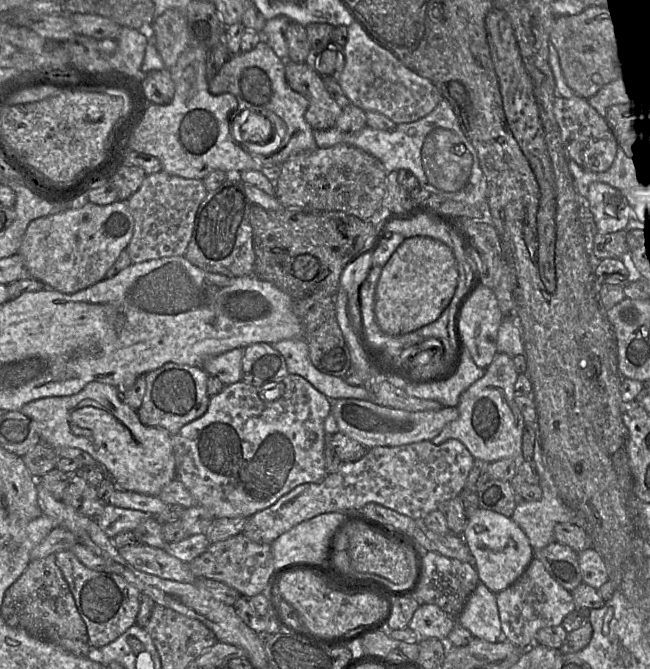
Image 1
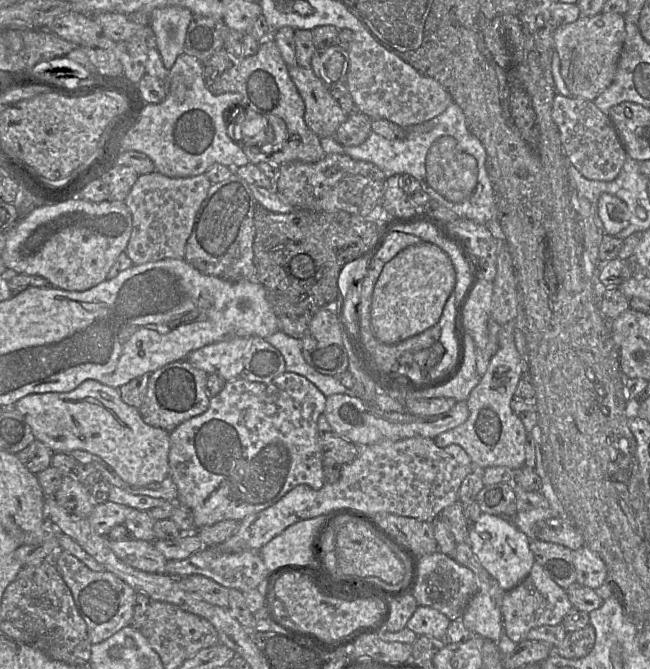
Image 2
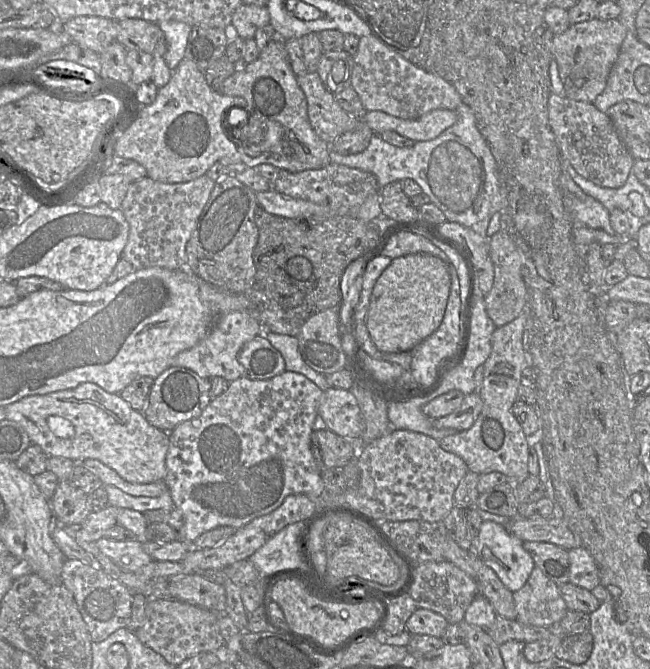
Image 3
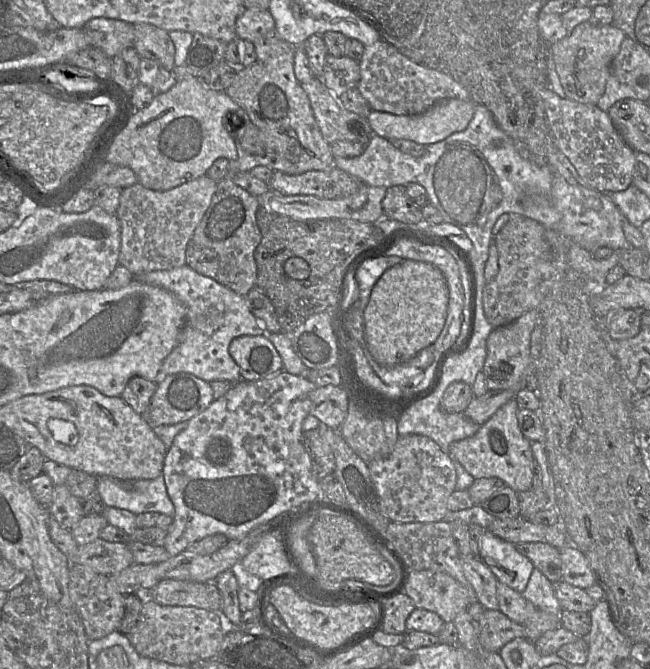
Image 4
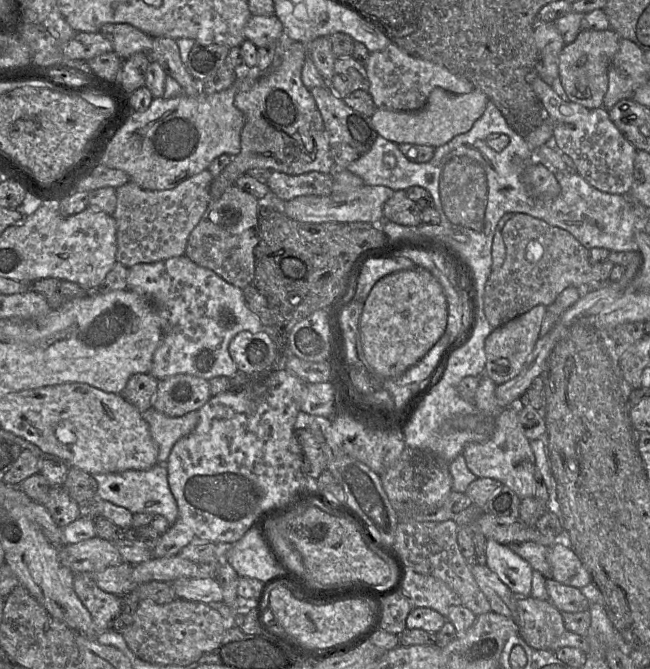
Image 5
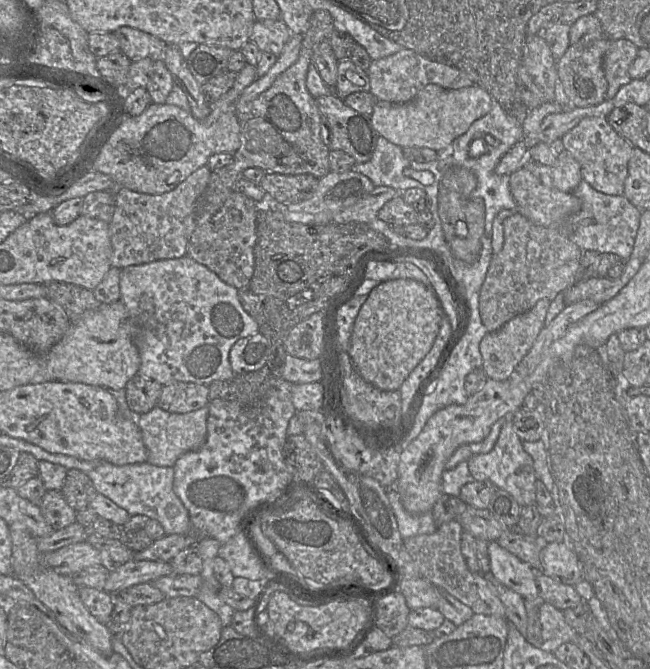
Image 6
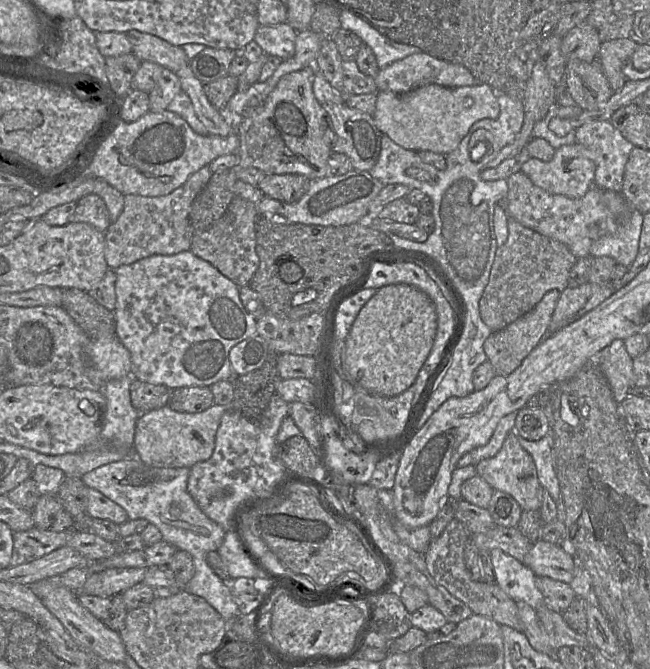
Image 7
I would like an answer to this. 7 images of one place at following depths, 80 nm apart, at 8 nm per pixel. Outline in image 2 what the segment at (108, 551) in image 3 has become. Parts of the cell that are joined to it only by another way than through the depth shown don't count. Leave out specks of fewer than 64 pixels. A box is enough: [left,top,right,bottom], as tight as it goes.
[108,539,167,573]

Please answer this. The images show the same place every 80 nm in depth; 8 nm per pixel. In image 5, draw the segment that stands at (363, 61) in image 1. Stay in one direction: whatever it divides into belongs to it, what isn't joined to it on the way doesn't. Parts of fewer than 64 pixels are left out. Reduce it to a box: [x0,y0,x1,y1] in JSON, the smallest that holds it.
[365,43,474,111]

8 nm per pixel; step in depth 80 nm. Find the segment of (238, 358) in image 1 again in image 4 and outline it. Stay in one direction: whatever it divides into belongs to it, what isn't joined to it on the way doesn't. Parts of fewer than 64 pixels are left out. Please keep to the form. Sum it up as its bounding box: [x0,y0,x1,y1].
[135,265,264,383]

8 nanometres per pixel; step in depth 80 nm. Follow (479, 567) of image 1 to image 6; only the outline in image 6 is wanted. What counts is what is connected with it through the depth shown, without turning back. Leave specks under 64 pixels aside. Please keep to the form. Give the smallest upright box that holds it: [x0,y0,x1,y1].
[488,541,540,599]

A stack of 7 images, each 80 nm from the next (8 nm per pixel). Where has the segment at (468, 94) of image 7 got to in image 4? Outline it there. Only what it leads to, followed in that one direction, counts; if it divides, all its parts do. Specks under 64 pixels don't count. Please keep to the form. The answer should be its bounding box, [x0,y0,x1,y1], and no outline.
[367,99,475,145]

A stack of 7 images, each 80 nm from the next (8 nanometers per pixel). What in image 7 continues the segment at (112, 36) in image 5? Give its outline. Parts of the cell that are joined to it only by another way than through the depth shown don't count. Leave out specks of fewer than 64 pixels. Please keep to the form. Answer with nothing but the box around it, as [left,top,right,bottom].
[125,30,190,73]

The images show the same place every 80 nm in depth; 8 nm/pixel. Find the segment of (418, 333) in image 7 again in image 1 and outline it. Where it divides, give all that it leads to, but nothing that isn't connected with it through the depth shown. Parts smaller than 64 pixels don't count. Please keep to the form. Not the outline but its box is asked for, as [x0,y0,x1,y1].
[377,236,458,335]

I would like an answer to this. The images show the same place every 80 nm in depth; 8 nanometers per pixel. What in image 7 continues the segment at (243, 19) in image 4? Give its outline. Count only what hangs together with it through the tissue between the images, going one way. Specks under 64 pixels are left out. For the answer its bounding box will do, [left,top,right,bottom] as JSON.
[253,22,297,60]

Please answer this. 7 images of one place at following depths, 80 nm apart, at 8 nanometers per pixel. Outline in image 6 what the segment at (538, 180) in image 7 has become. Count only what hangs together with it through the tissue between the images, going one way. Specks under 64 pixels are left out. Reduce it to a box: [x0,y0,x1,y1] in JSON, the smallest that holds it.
[526,149,583,193]

